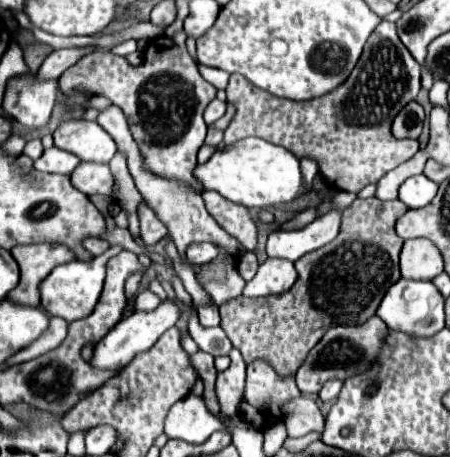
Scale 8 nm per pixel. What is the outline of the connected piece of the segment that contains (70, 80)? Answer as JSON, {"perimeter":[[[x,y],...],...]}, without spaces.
{"perimeter":[[[181,31],[175,37],[157,37],[149,41],[143,53],[143,63],[131,67],[125,57],[113,53],[89,53],[61,75],[61,91],[65,95],[101,95],[121,107],[127,117],[133,139],[139,145],[143,167],[163,179],[189,185],[197,195],[203,187],[193,177],[197,167],[197,151],[205,141],[207,125],[203,111],[215,97],[217,89],[201,79],[195,61],[185,47],[187,35]]]}

